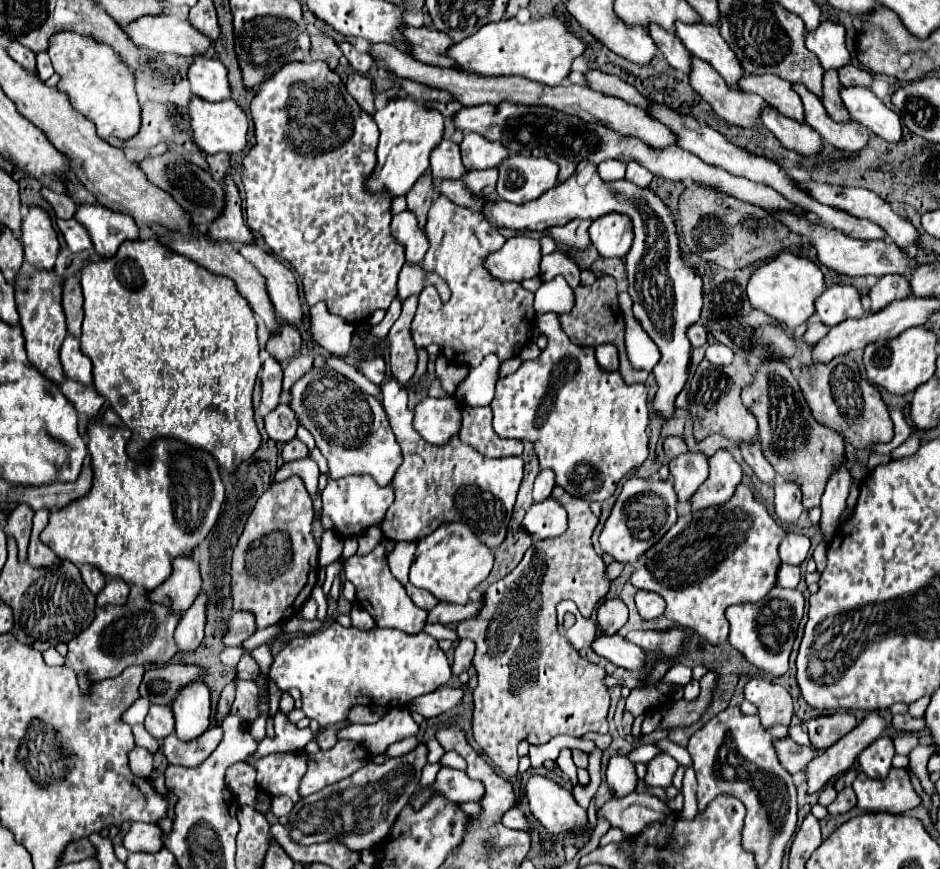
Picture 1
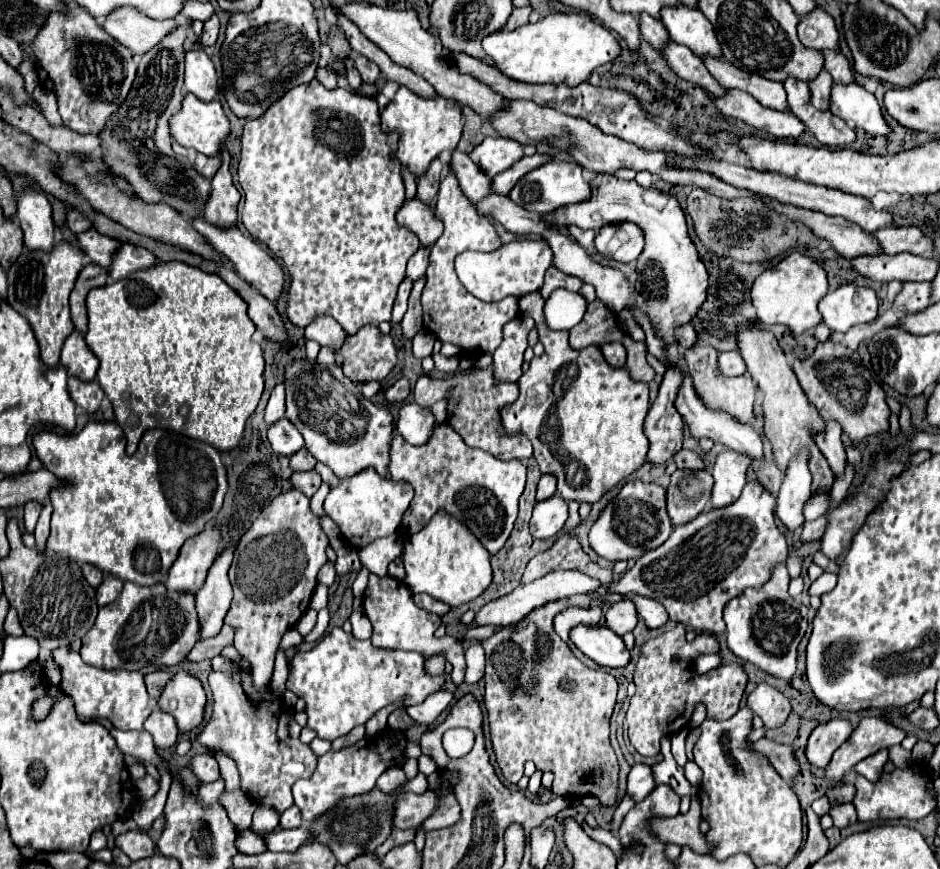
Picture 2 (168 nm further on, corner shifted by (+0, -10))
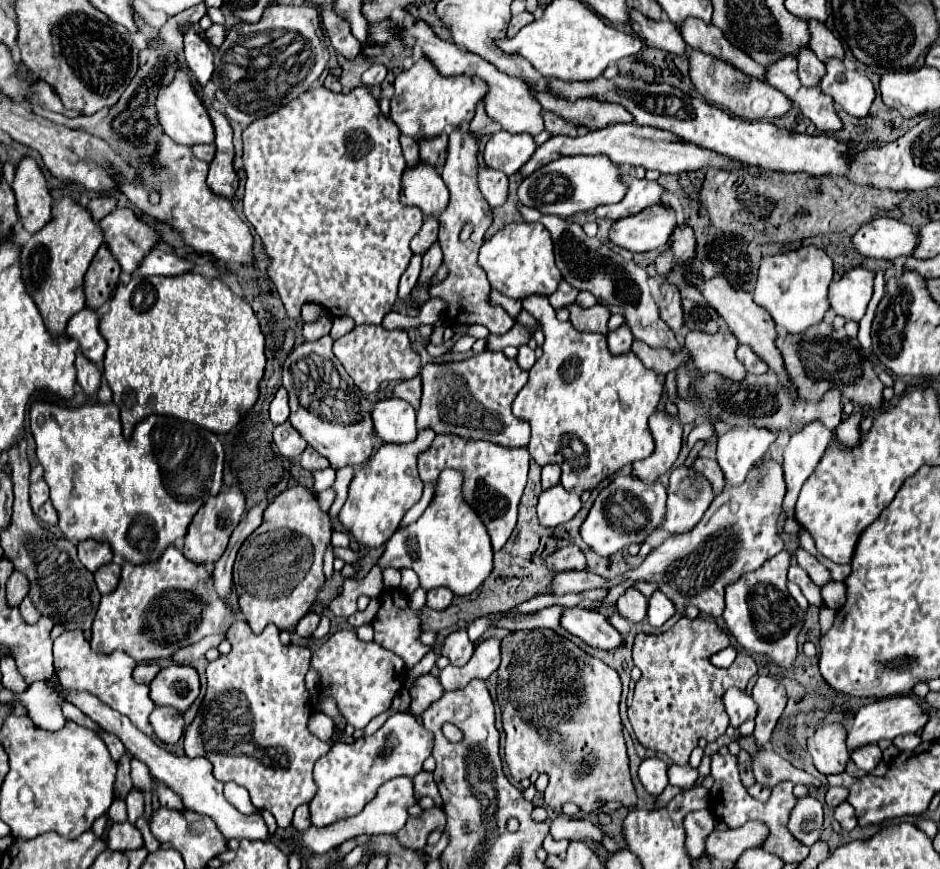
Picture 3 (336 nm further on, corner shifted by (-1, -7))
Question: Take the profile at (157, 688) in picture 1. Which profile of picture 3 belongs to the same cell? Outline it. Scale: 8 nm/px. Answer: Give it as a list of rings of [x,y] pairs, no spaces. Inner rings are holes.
[[[143,663],[143,665],[137,665],[135,671],[133,671],[133,679],[137,683],[143,683],[143,685],[149,685],[155,675],[159,673],[159,665],[153,665],[153,663]]]

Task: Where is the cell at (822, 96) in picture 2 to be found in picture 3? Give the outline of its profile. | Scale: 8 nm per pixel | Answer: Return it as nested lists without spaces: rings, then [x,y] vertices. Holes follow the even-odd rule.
[[[801,49],[799,57],[799,79],[805,87],[819,87],[819,81],[823,79],[825,65],[815,57],[811,49]]]

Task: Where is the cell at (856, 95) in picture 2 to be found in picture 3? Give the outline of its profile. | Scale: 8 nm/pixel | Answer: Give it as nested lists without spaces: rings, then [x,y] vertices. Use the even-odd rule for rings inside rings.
[[[837,59],[827,61],[827,73],[819,87],[825,95],[833,97],[835,105],[853,117],[867,117],[875,101],[875,87],[867,75],[845,69]]]

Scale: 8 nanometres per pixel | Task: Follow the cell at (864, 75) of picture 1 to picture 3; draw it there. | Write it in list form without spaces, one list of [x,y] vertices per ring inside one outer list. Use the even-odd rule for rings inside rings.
[[[811,21],[809,33],[811,33],[809,47],[819,57],[819,61],[827,63],[827,59],[831,59],[831,57],[837,57],[837,59],[845,57],[845,49],[843,49],[841,41],[823,23]]]

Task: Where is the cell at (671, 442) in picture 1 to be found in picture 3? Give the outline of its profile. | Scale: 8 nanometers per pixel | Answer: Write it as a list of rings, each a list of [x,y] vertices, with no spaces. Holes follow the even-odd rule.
[[[697,457],[697,459],[693,461],[693,469],[697,469],[699,473],[703,473],[703,475],[711,481],[715,495],[719,495],[719,493],[723,491],[723,487],[725,487],[725,479],[723,479],[723,473],[719,473],[719,465],[717,465],[717,461],[713,461],[713,459],[705,459],[705,457]]]

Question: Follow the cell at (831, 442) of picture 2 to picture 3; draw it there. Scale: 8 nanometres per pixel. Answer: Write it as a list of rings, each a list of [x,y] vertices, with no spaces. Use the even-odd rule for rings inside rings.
[[[767,371],[765,375],[747,375],[743,383],[727,381],[717,373],[701,375],[701,381],[697,381],[697,391],[701,395],[701,405],[693,405],[687,401],[679,401],[675,397],[675,373],[667,373],[665,377],[665,389],[669,393],[669,399],[677,405],[679,409],[679,419],[683,425],[693,423],[697,417],[709,417],[709,415],[719,415],[727,425],[731,427],[743,427],[743,425],[755,425],[755,427],[765,427],[775,433],[779,431],[789,431],[795,433],[803,429],[803,425],[809,425],[811,421],[821,421],[829,431],[835,431],[835,427],[843,419],[843,409],[841,409],[841,393],[837,389],[831,389],[825,393],[823,401],[819,403],[807,403],[803,399],[793,399],[785,387],[777,383],[777,375],[773,371]]]

